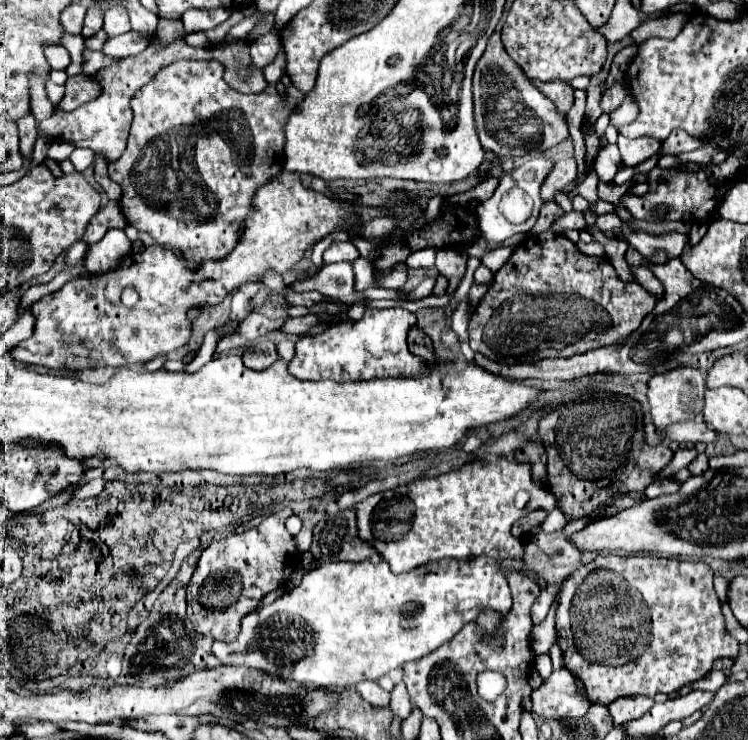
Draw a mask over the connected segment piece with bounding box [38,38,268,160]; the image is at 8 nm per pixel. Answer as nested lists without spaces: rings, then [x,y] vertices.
[[[182,38],[162,46],[158,40],[152,40],[148,44],[148,48],[136,56],[130,56],[130,58],[120,58],[116,60],[114,64],[106,66],[106,68],[100,68],[96,72],[96,80],[102,88],[100,96],[94,98],[92,102],[76,108],[74,112],[64,112],[60,108],[54,110],[54,114],[40,122],[38,124],[38,132],[40,134],[48,134],[50,138],[56,138],[56,140],[68,140],[68,142],[74,142],[76,146],[82,146],[82,148],[90,148],[94,152],[104,152],[108,160],[114,160],[118,158],[118,154],[122,154],[122,150],[126,148],[126,138],[128,138],[128,130],[130,130],[130,124],[132,124],[132,118],[134,118],[134,112],[130,108],[130,100],[134,96],[136,90],[140,90],[144,84],[148,84],[154,74],[180,60],[180,58],[188,58],[188,60],[218,60],[226,66],[226,72],[224,72],[224,80],[228,86],[232,86],[234,90],[242,92],[242,94],[258,94],[262,92],[262,88],[268,84],[264,80],[264,74],[262,70],[250,70],[252,74],[248,78],[240,78],[238,76],[238,70],[244,66],[244,68],[250,68],[250,52],[248,52],[248,42],[246,40],[238,40],[238,42],[224,42],[224,44],[218,44],[218,46],[212,46],[212,48],[194,48],[194,46],[188,46]]]

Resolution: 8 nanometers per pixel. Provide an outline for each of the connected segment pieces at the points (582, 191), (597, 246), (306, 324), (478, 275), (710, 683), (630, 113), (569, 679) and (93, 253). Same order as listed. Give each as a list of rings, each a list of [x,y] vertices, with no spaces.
[[[588,164],[588,176],[586,176],[586,180],[576,188],[576,194],[584,196],[588,202],[596,202],[596,200],[598,200],[598,194],[596,194],[598,182],[600,182],[600,180],[598,180],[598,174],[596,174],[594,166]]]
[[[578,242],[576,246],[578,246],[578,250],[580,250],[582,254],[588,254],[588,256],[604,256],[604,254],[606,254],[606,252],[604,252],[604,246],[602,246],[600,242],[590,242],[590,244]]]
[[[306,314],[306,316],[298,316],[298,318],[286,318],[284,326],[280,328],[280,332],[284,334],[306,334],[310,330],[310,326],[314,326],[318,322],[318,318],[314,314]]]
[[[481,264],[474,272],[473,282],[478,286],[490,286],[494,280],[494,272],[487,268],[484,264]]]
[[[711,670],[706,677],[682,687],[682,689],[680,689],[680,694],[688,694],[693,690],[710,691],[716,693],[725,683],[726,675],[723,671]]]
[[[628,96],[628,98],[622,102],[622,106],[616,108],[616,110],[610,114],[610,120],[612,120],[612,124],[614,124],[616,130],[618,130],[620,126],[626,126],[626,124],[634,122],[636,116],[638,116],[638,104],[636,104],[636,100],[634,100],[632,96]]]
[[[568,668],[552,672],[552,676],[532,694],[532,712],[542,718],[578,718],[584,716],[590,706],[590,698],[582,690],[576,690],[576,678]]]
[[[110,228],[100,242],[88,246],[84,268],[92,274],[104,274],[118,266],[118,260],[130,252],[132,242],[122,228]]]

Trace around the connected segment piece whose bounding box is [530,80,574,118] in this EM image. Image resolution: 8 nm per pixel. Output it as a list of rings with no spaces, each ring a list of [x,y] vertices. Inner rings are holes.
[[[530,80],[550,102],[556,106],[556,110],[566,118],[572,104],[574,104],[574,90],[568,82],[564,80],[552,80],[552,82],[540,82],[540,80]]]

